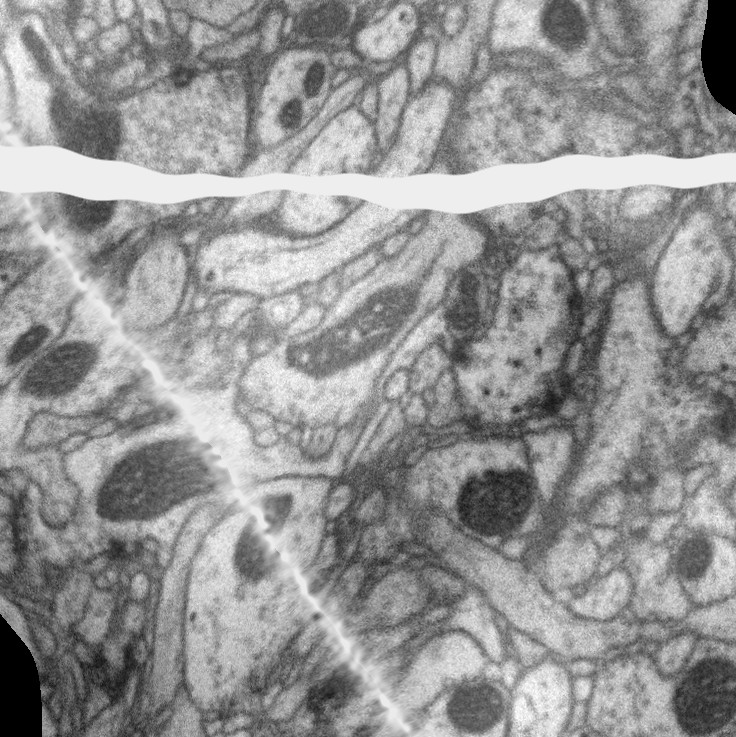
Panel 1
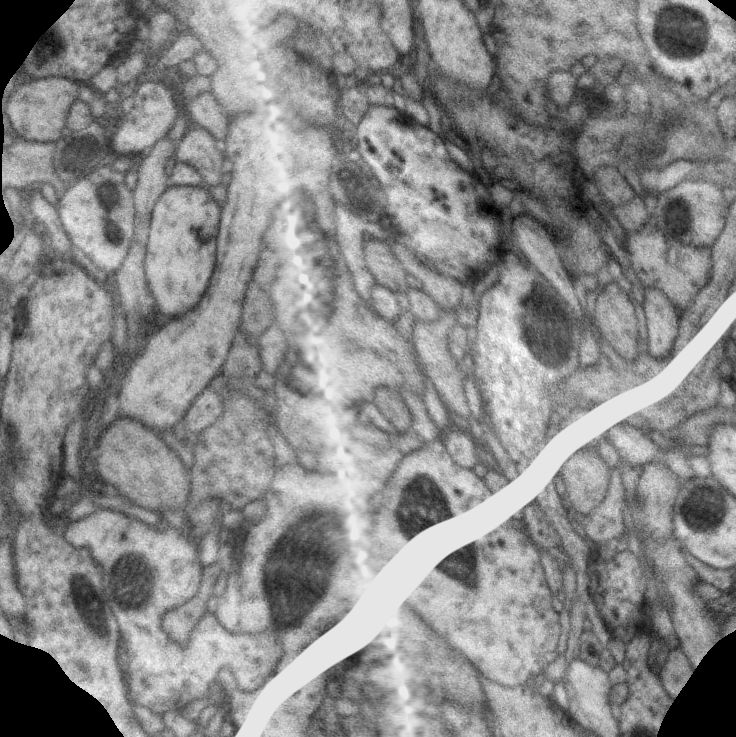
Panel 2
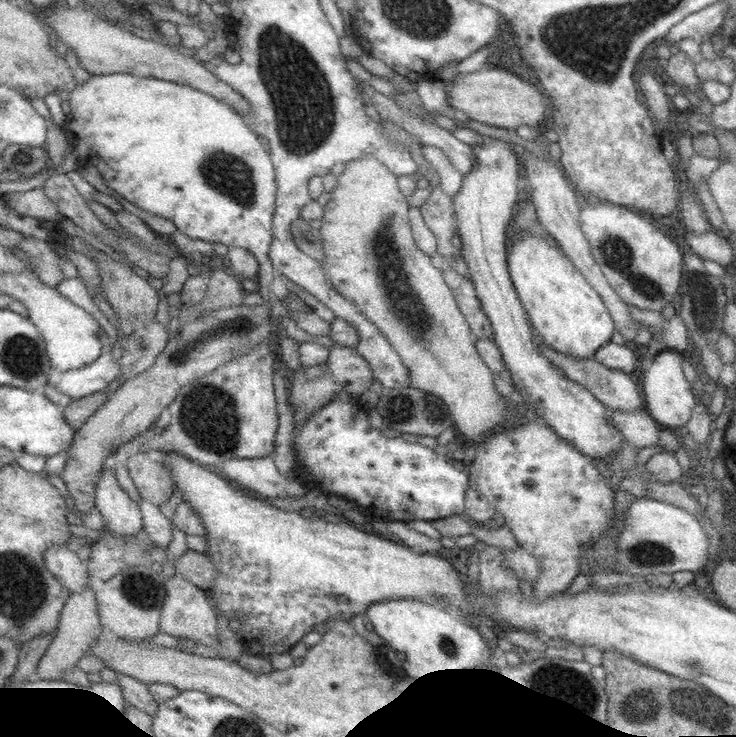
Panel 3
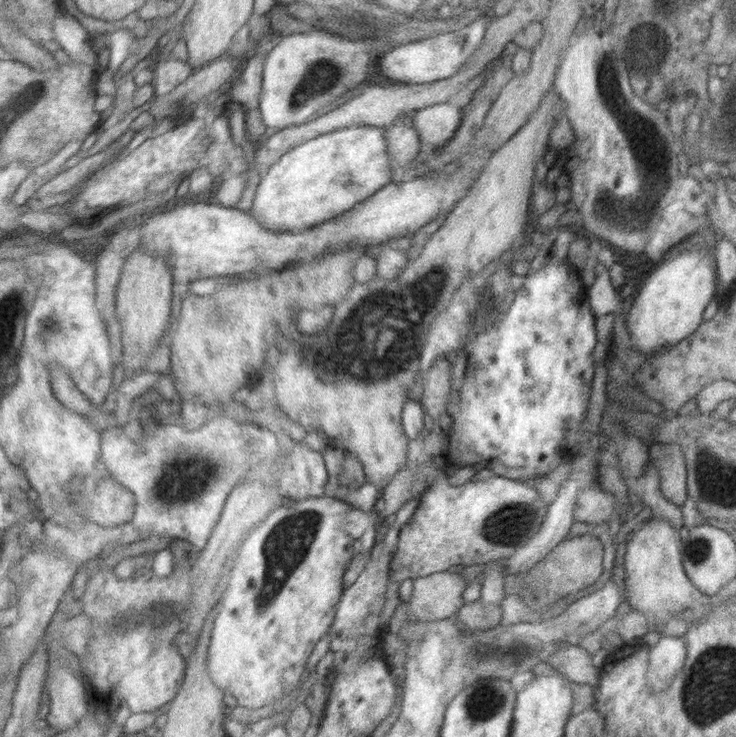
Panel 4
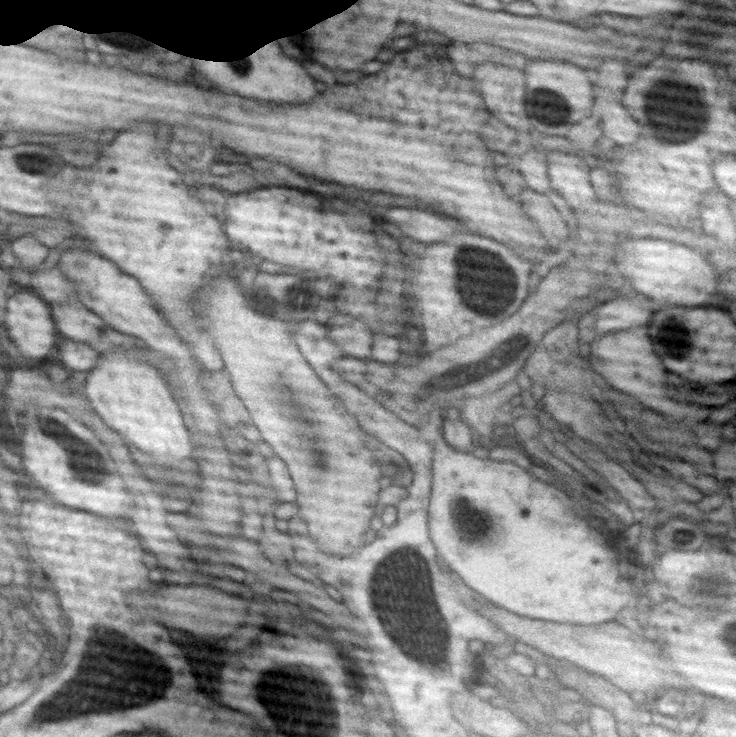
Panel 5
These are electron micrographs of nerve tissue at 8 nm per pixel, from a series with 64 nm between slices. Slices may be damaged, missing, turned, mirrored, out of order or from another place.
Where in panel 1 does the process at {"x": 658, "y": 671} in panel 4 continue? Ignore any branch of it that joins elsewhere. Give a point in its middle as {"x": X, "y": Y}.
{"x": 670, "y": 656}

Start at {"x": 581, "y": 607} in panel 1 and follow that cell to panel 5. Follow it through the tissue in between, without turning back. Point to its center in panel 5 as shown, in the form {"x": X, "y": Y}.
{"x": 568, "y": 176}

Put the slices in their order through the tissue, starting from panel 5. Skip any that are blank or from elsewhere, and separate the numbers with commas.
5, 3, 1, 2, 4

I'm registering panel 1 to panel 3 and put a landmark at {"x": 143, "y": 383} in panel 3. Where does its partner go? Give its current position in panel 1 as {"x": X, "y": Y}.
{"x": 478, "y": 577}

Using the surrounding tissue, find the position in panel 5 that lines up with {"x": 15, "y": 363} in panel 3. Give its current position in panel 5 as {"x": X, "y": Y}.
{"x": 683, "y": 331}

